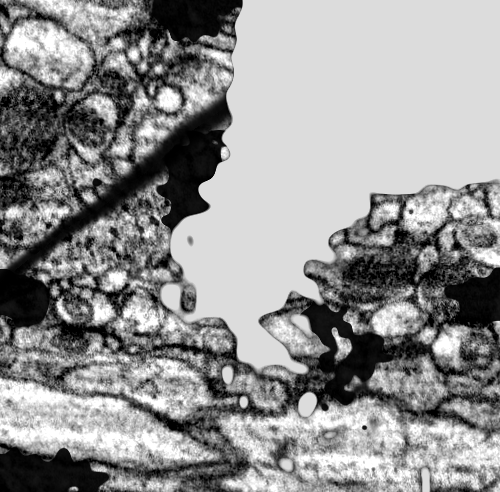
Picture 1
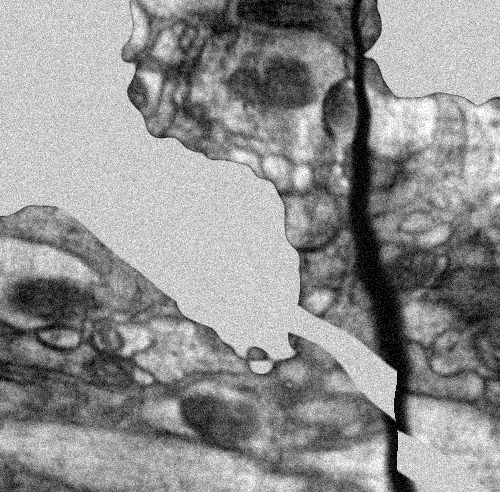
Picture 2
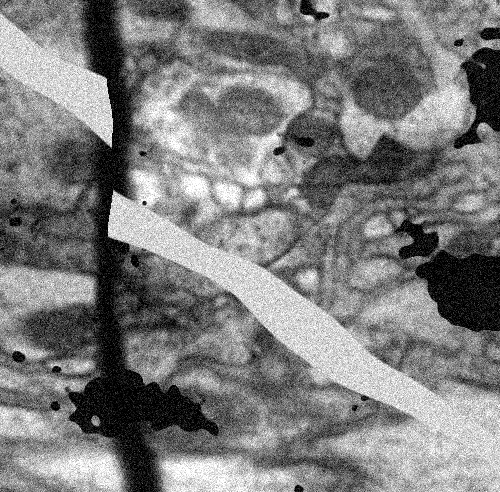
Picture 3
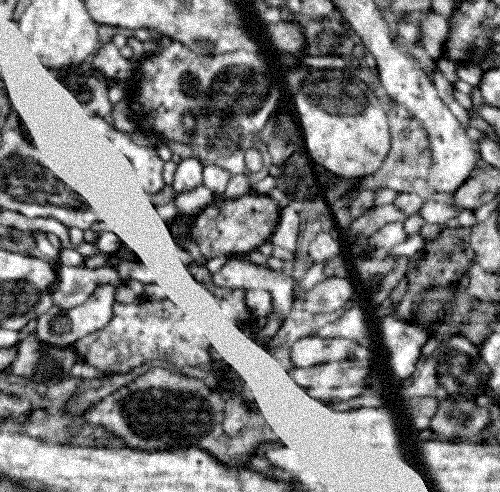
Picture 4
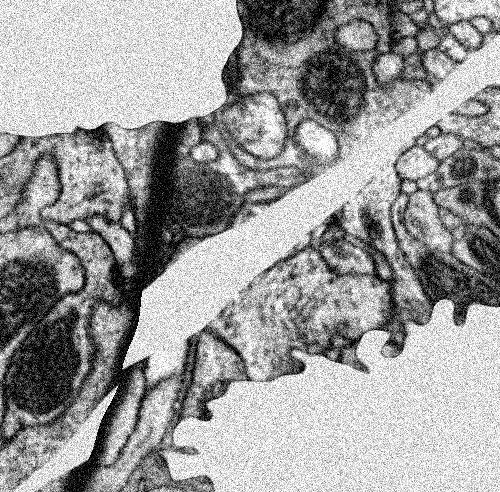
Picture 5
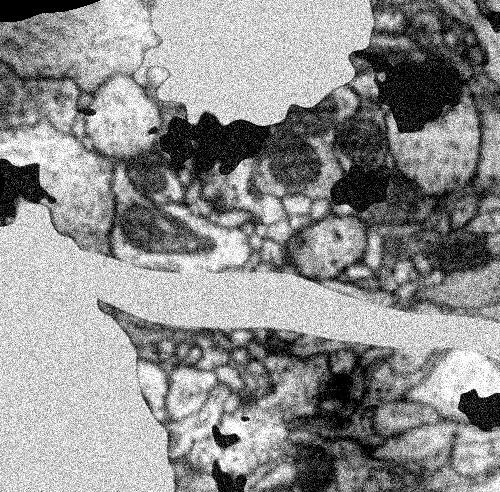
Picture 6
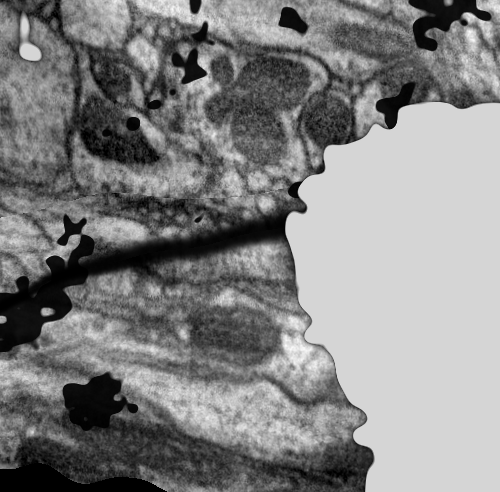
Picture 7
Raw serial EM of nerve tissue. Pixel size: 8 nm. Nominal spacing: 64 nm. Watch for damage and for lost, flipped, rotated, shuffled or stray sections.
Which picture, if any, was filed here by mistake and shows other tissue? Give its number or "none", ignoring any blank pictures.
5

